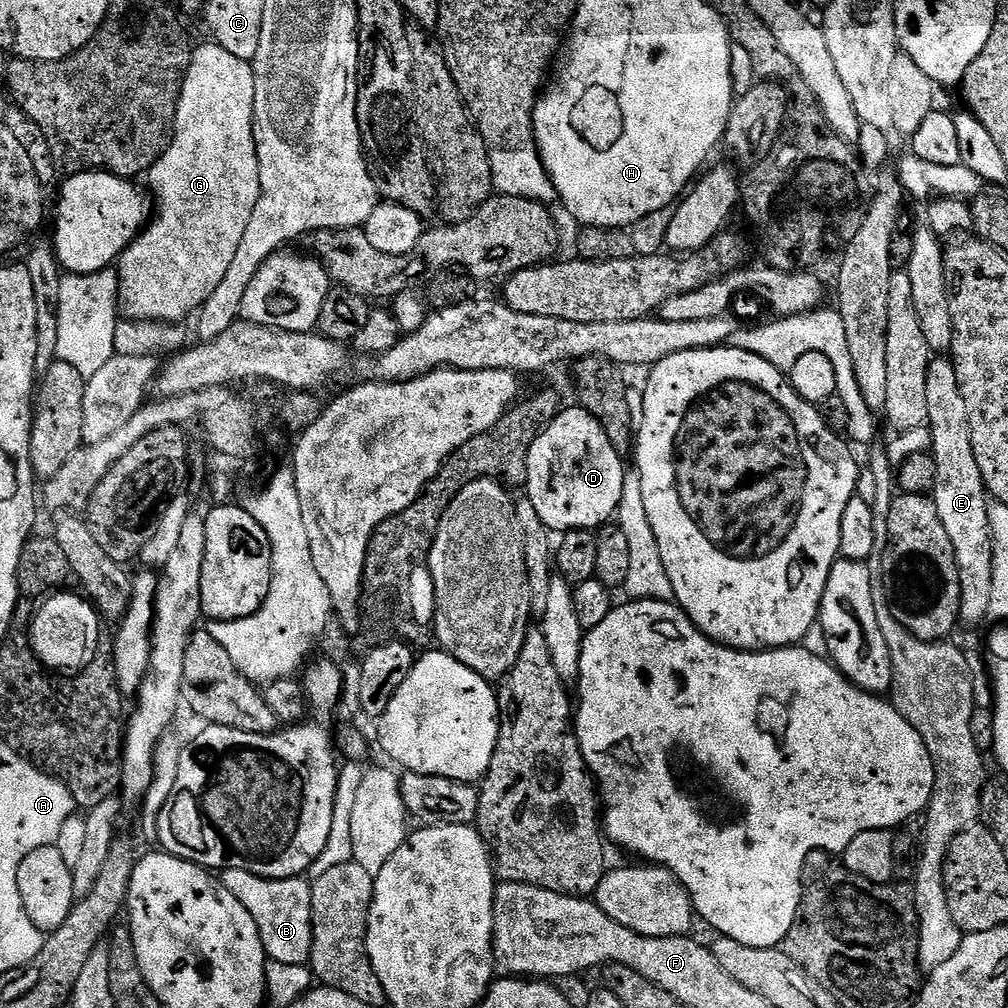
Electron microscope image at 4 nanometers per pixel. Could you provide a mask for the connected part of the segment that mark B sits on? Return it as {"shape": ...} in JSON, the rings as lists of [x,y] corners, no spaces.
{"shape":[[[223,869],[219,880],[226,890],[246,906],[254,926],[258,926],[260,941],[268,960],[308,964],[312,955],[312,886],[307,879],[261,880],[246,870]]]}

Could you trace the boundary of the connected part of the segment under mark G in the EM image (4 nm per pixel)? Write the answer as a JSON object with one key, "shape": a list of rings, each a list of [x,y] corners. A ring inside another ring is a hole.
{"shape":[[[207,42],[208,44],[201,43],[197,47],[194,54],[194,60],[188,67],[188,73],[184,79],[184,85],[182,86],[182,94],[180,95],[180,101],[178,102],[176,110],[176,131],[172,133],[172,144],[162,154],[162,158],[158,158],[156,165],[152,167],[152,171],[147,173],[146,180],[152,183],[152,192],[156,195],[156,217],[151,217],[150,223],[141,231],[140,235],[132,241],[132,245],[121,254],[118,261],[118,277],[120,280],[120,295],[118,297],[118,308],[121,313],[129,321],[165,321],[165,322],[184,322],[188,315],[195,313],[199,310],[208,298],[210,294],[214,293],[214,290],[218,288],[222,283],[222,278],[225,277],[226,272],[230,267],[230,262],[233,261],[235,254],[237,253],[238,244],[242,242],[242,234],[246,232],[246,222],[250,220],[250,214],[254,212],[254,206],[258,198],[260,197],[260,175],[258,174],[258,154],[256,153],[256,143],[252,137],[252,115],[254,114],[254,70],[251,63],[242,58],[237,58],[235,54],[230,54],[230,50],[222,50],[222,46],[215,42]]]}

